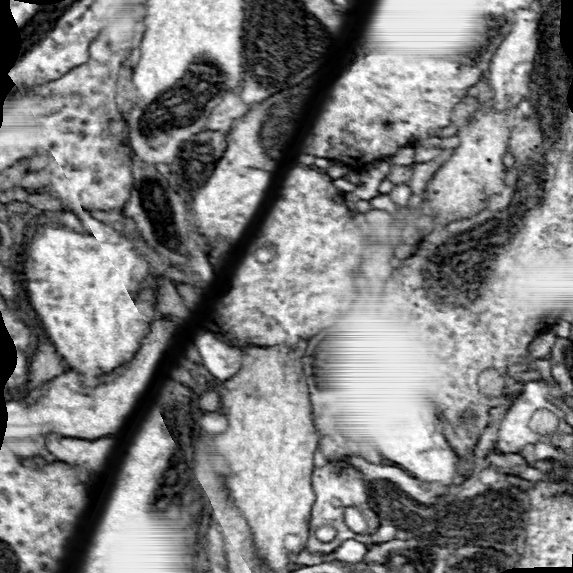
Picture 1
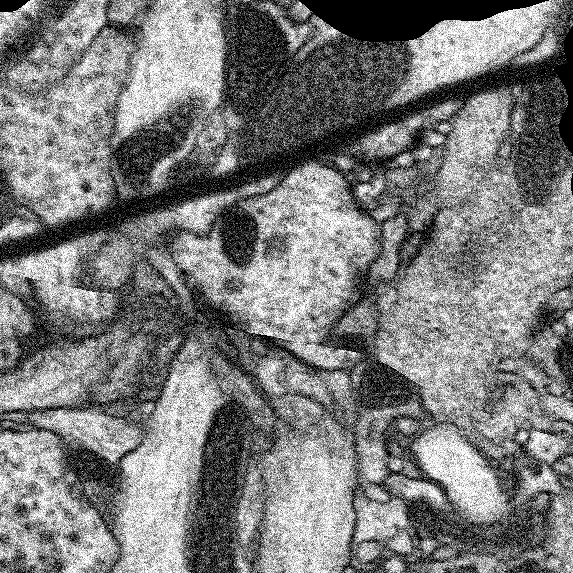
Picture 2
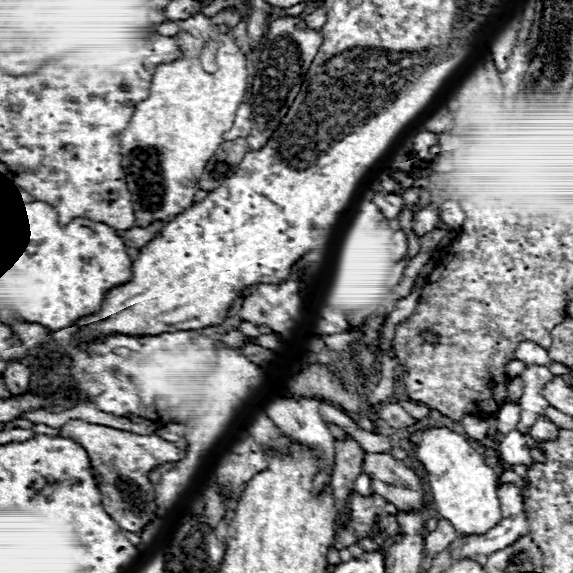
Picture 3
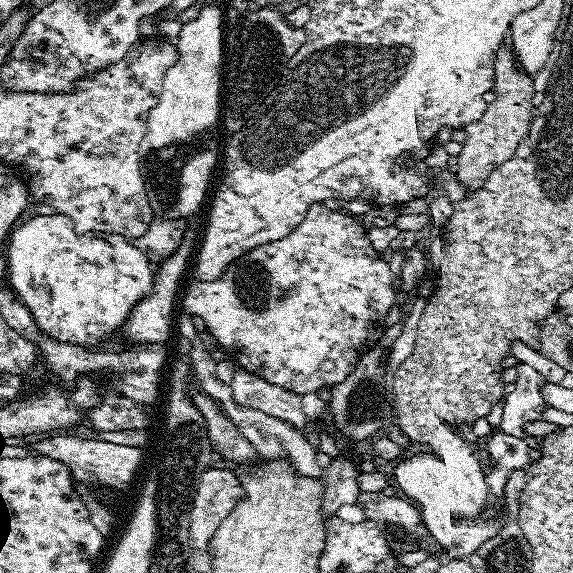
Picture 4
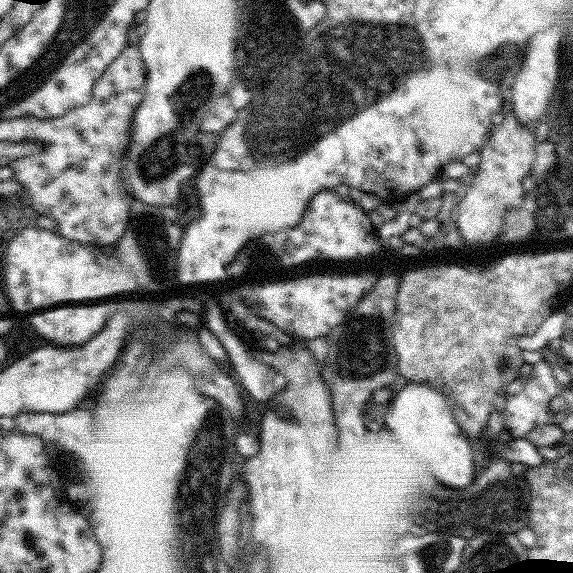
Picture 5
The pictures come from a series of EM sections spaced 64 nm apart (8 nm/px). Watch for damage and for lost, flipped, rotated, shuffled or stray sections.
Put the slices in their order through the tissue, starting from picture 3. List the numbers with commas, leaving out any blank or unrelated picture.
3, 4, 2, 5, 1

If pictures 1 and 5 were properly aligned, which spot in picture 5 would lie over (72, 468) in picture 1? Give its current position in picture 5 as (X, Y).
(36, 440)

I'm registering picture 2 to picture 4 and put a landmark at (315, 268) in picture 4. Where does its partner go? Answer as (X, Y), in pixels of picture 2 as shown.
(300, 222)

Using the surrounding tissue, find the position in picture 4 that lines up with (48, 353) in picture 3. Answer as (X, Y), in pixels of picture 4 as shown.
(40, 372)

